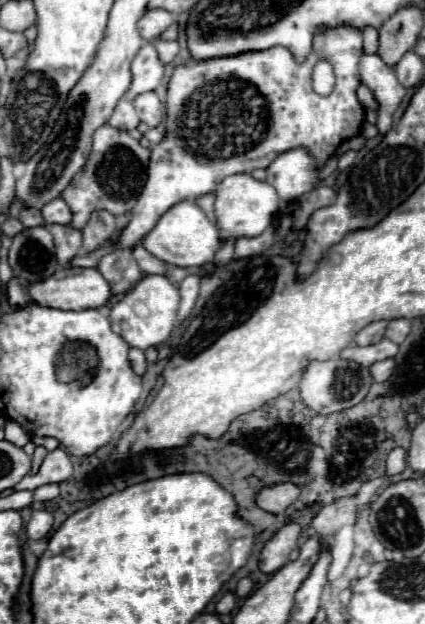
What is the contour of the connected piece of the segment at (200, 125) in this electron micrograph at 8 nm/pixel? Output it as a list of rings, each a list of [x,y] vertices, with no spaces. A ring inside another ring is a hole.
[[[351,26],[325,28],[315,36],[311,58],[307,58],[303,64],[297,64],[287,48],[275,46],[263,52],[247,52],[231,58],[215,58],[211,62],[177,66],[167,88],[167,134],[163,142],[151,150],[147,182],[115,244],[129,250],[135,248],[171,206],[215,192],[221,180],[231,174],[267,168],[277,154],[295,146],[307,146],[321,162],[325,162],[329,156],[333,156],[343,140],[357,136],[363,124],[363,106],[355,94],[361,82],[357,70],[359,42],[355,38],[359,38],[359,32]],[[319,60],[331,62],[335,70],[337,82],[329,96],[319,96],[311,86],[311,72]]]

